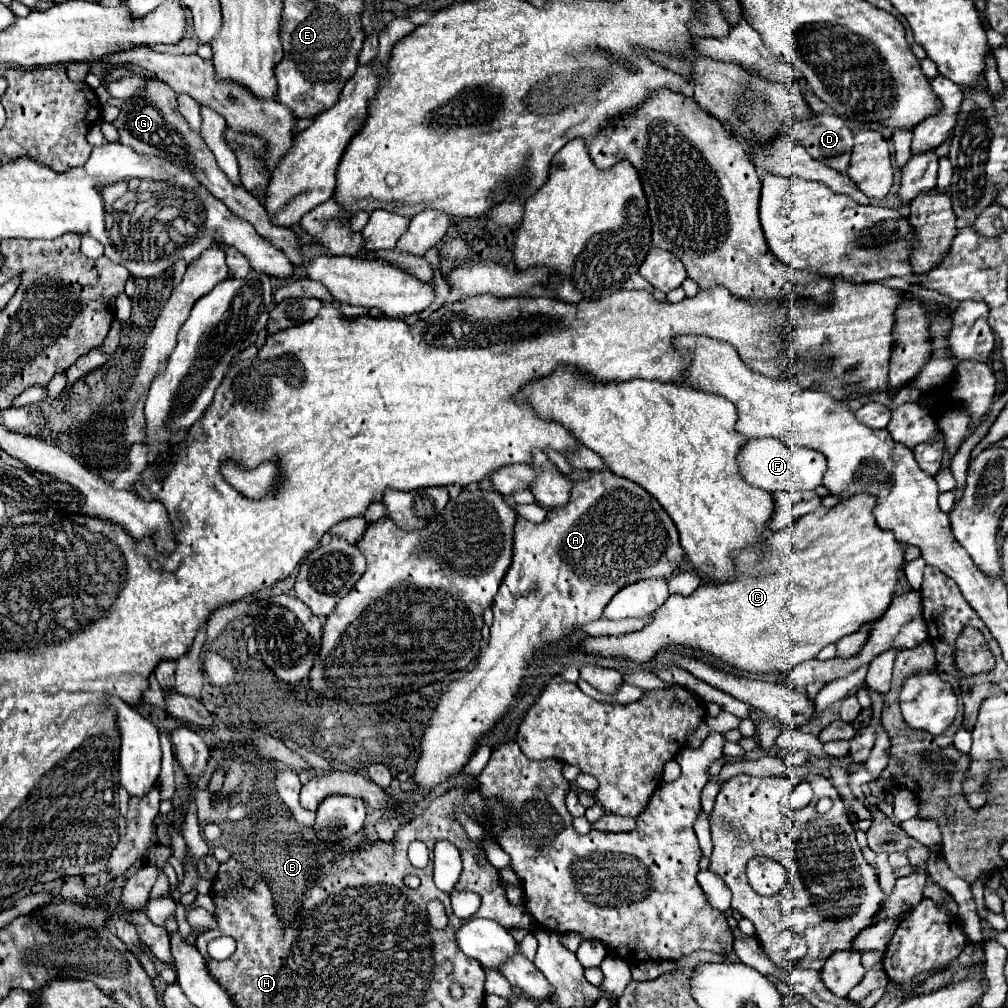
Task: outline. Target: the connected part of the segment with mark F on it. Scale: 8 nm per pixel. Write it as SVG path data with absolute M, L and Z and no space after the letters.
M774 438L750 440L740 454L742 456L738 456L738 462L744 480L768 492L814 490L822 484L822 478L826 474L826 456L822 456L822 452L812 448L790 448L788 444L782 444L782 440Z

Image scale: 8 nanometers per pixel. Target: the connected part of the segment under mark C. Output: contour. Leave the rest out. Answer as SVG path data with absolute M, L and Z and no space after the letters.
M854 494L846 500L840 500L836 506L832 508L826 508L826 506L820 506L816 508L814 512L798 518L792 526L788 526L786 530L778 530L774 532L770 538L766 538L766 544L770 546L770 552L766 550L764 556L758 556L758 552L754 550L742 550L738 552L736 556L736 566L738 566L738 580L734 582L728 582L728 584L702 584L700 588L696 588L690 596L678 596L678 594L672 594L668 596L668 600L654 612L654 620L644 628L644 630L638 630L638 632L632 632L632 634L622 634L622 636L596 636L596 638L586 638L582 642L582 648L586 652L594 652L594 654L602 654L602 656L626 656L626 658L632 658L636 662L648 662L660 648L666 648L666 646L688 646L688 648L694 648L694 650L704 650L706 654L710 656L716 656L718 660L734 666L734 668L740 668L740 670L748 670L748 672L788 672L790 668L794 668L794 664L800 664L804 660L810 660L814 658L826 644L832 644L832 642L838 642L842 636L846 634L852 634L856 632L858 628L878 620L886 608L890 606L892 602L892 592L896 588L896 584L900 582L900 574L902 574L902 568L904 568L904 544L898 544L894 532L890 530L882 530L878 528L876 520L874 520L874 504L876 504L876 496L870 496L870 494Z

